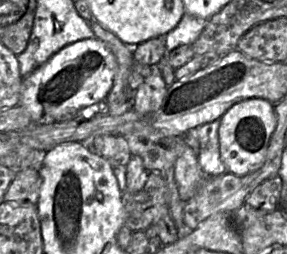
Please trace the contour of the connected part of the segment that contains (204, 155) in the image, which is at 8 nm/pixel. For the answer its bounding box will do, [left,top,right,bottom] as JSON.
[196,120,227,176]

